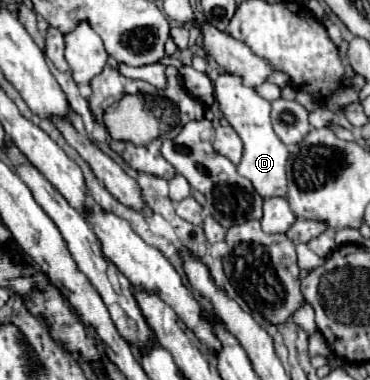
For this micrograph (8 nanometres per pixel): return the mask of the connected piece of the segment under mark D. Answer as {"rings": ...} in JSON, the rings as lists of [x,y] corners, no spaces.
{"rings":[[[221,73],[215,81],[215,99],[219,103],[219,109],[223,117],[229,121],[229,125],[235,129],[235,133],[243,141],[243,159],[239,163],[239,173],[247,177],[255,191],[263,197],[285,197],[287,195],[287,177],[285,177],[285,163],[287,163],[287,147],[281,143],[281,139],[273,133],[271,127],[271,103],[261,99],[255,89],[243,87],[241,79],[235,75]]]}

